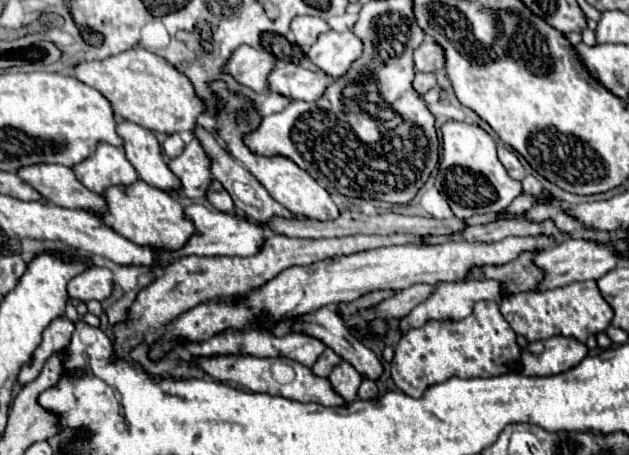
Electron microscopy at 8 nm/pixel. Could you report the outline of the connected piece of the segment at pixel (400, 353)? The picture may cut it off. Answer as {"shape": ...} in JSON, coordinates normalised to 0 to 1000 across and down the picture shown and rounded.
{"shape":[[[760,662],[754,670],[750,692],[734,701],[734,705],[684,705],[668,723],[652,723],[649,732],[642,732],[636,754],[630,758],[620,815],[623,815],[626,842],[636,859],[642,859],[652,873],[671,873],[671,864],[684,846],[703,842],[715,829],[734,829],[734,833],[789,829],[789,824],[817,815],[811,807],[811,798],[824,793],[824,785],[827,785],[827,763],[820,758],[820,732],[814,727],[814,719],[798,697],[792,670],[785,670],[785,662]]]}

